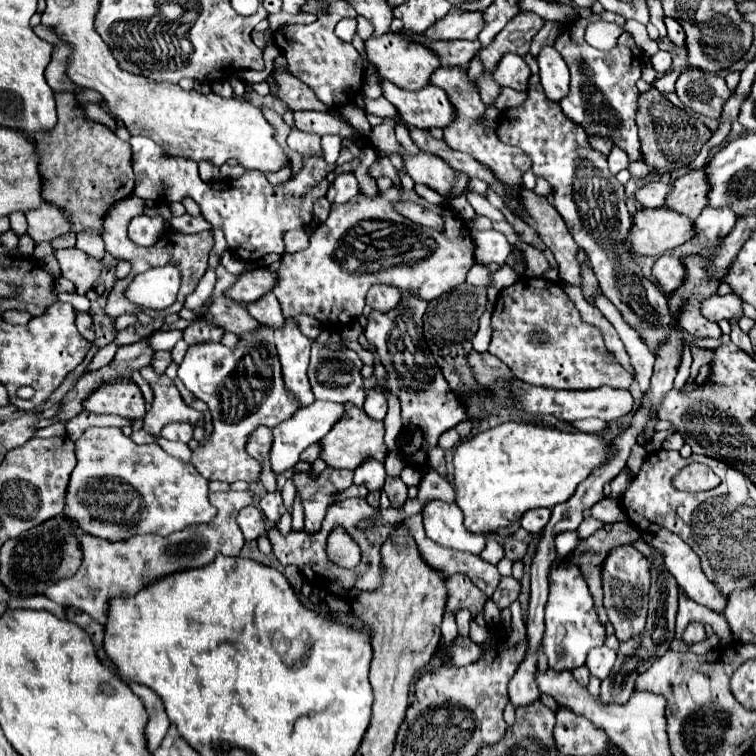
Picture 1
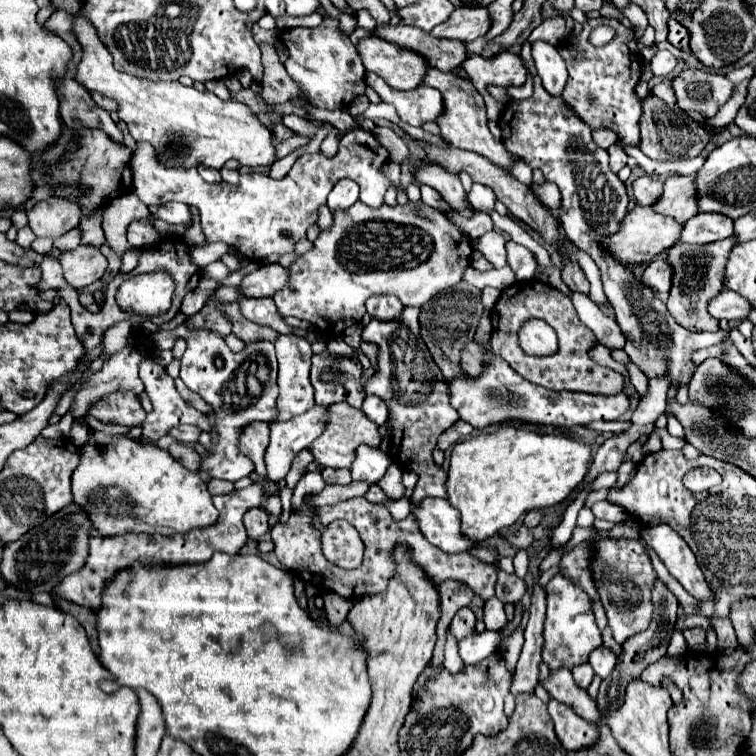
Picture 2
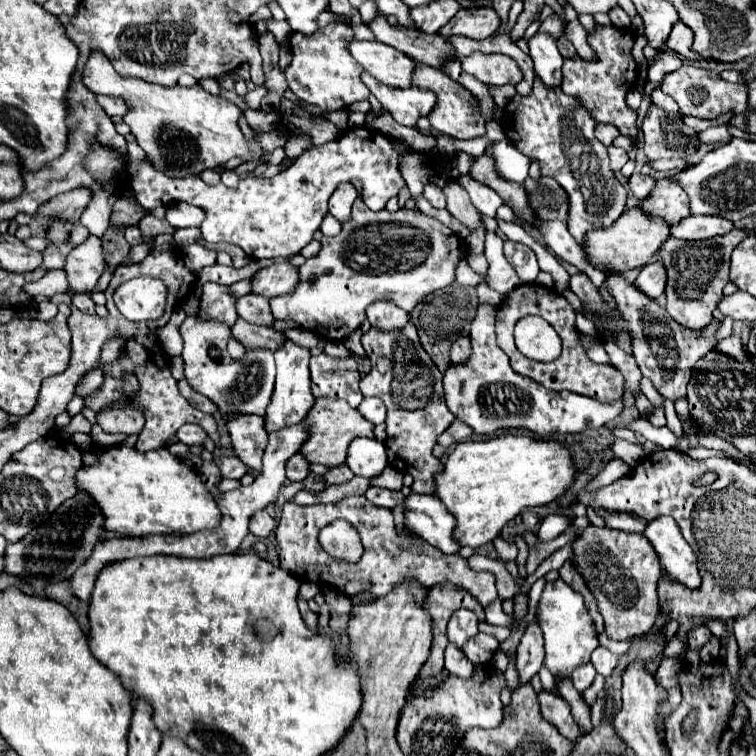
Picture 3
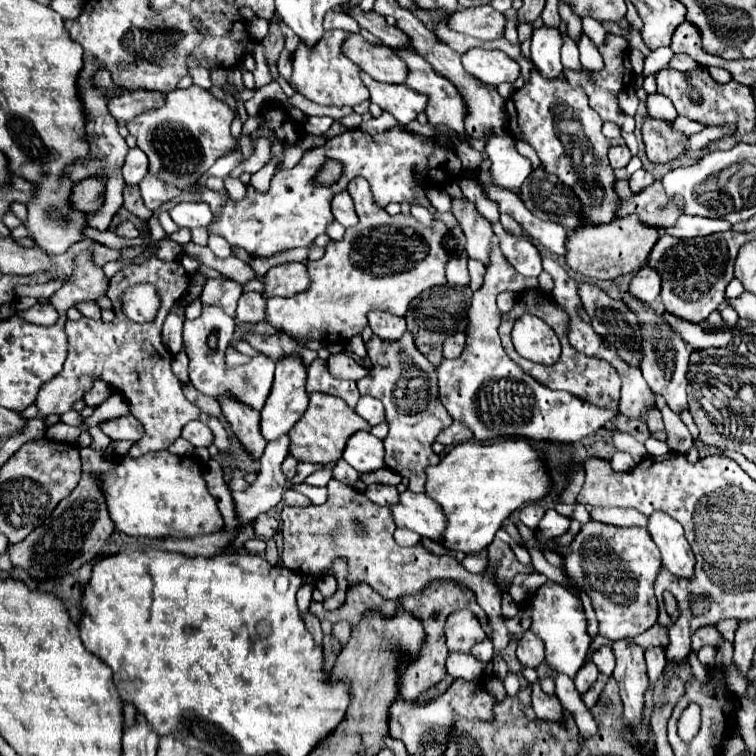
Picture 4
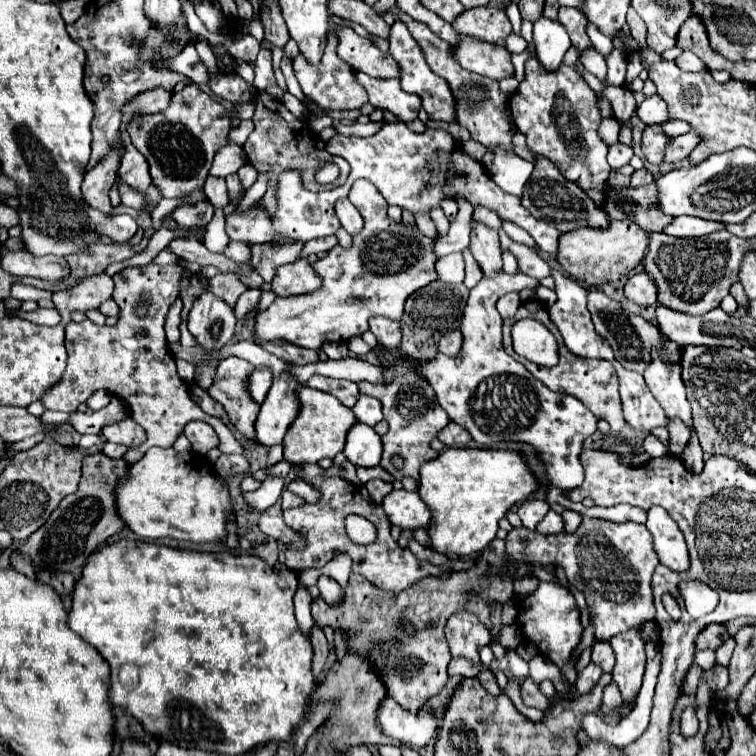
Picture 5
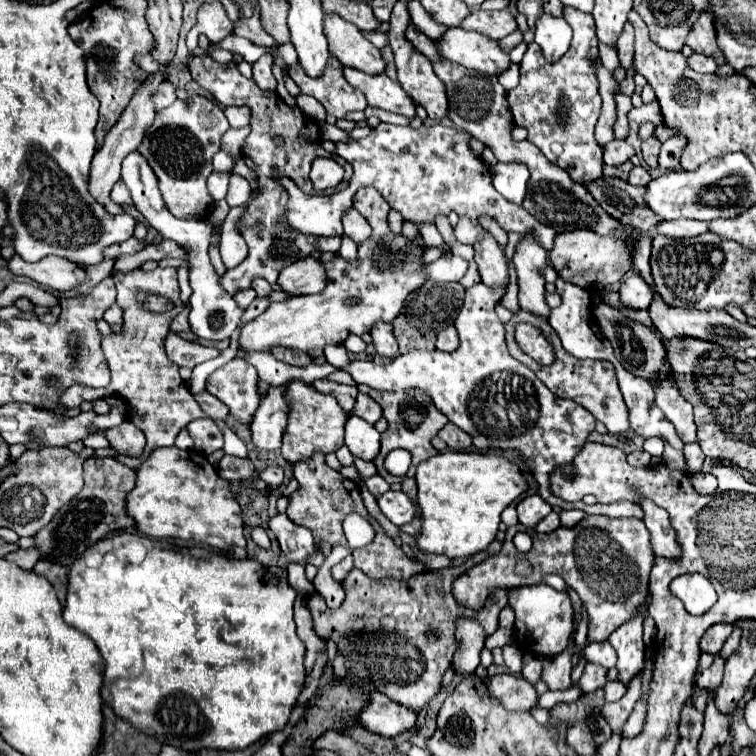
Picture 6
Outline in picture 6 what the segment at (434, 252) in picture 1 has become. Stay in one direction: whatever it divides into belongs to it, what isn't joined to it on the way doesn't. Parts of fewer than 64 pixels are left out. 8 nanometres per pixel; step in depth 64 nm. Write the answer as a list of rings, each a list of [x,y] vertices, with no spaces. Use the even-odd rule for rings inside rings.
[[[372,186],[358,188],[358,192],[354,194],[354,208],[358,212],[364,212],[364,218],[372,228],[370,238],[358,244],[356,262],[348,264],[338,256],[338,252],[332,260],[322,262],[328,278],[326,288],[318,294],[290,296],[284,302],[272,302],[264,314],[242,328],[242,350],[270,350],[272,346],[286,346],[298,348],[318,358],[322,356],[326,344],[344,344],[350,334],[362,336],[364,332],[370,332],[376,320],[392,322],[400,314],[406,296],[426,282],[426,246],[418,250],[416,238],[408,240],[406,236],[394,234],[390,230],[390,206],[382,198],[382,194],[378,194],[378,190],[374,190]]]

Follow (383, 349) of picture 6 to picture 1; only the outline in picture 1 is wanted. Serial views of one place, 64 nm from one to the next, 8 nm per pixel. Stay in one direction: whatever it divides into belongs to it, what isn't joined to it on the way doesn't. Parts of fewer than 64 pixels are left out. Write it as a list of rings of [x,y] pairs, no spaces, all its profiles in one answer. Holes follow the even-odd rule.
[[[372,286],[366,294],[366,304],[372,310],[392,310],[394,306],[398,306],[400,300],[400,292],[396,286]]]

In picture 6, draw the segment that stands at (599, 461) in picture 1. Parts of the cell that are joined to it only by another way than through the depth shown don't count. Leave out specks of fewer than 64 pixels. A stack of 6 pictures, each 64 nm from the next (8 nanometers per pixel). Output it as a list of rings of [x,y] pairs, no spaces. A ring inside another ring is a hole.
[[[446,450],[418,464],[418,504],[422,506],[422,534],[416,538],[422,552],[466,558],[488,548],[496,538],[500,514],[528,484],[520,468],[498,454]]]

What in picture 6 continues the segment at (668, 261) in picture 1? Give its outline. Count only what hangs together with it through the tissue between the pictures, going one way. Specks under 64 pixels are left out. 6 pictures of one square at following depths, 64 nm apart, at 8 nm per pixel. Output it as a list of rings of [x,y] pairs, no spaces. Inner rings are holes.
[[[634,274],[624,280],[624,284],[620,288],[620,300],[626,308],[644,308],[646,310],[654,300],[654,292],[644,282],[642,276]]]

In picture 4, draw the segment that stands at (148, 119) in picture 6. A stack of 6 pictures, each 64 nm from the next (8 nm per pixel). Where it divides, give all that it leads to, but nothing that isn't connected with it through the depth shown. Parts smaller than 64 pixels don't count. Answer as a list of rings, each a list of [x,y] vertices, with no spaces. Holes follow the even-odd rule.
[[[88,178],[78,186],[74,186],[70,194],[70,206],[76,206],[76,210],[82,212],[98,210],[98,206],[102,204],[102,190],[104,182],[100,178]]]

